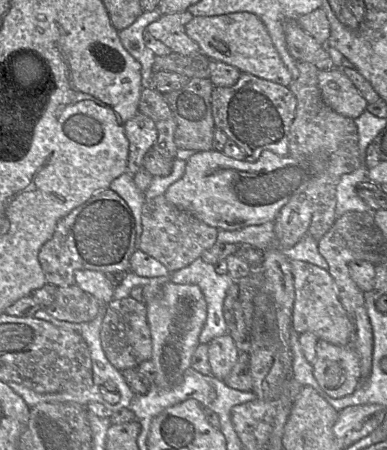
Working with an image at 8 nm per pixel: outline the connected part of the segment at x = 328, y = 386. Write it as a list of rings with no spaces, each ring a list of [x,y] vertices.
[[[318,340],[316,358],[312,366],[313,375],[320,388],[331,398],[340,399],[349,396],[361,383],[360,360],[350,345],[338,346]]]

